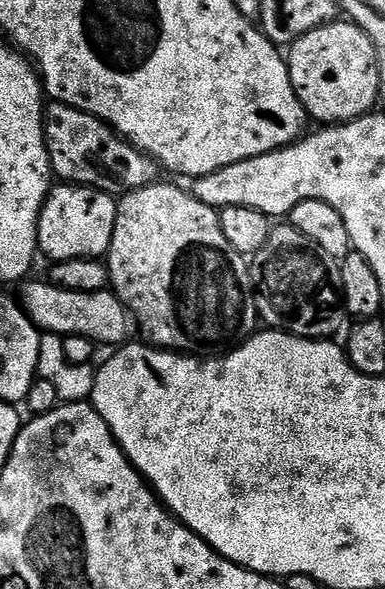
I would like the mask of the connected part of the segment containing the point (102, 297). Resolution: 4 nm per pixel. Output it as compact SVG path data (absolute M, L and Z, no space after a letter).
M46 279L30 280L23 280L17 286L19 289L16 300L40 331L59 334L63 338L87 337L99 346L110 345L109 347L121 347L133 338L130 337L133 333L139 332L138 318L113 291L81 293L62 289Z

